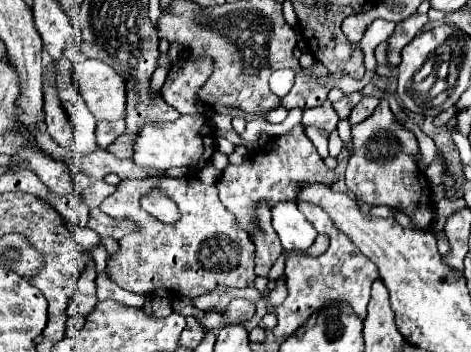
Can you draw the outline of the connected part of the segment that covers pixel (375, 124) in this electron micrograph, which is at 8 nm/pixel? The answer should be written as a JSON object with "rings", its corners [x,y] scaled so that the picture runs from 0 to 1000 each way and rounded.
{"rings":[[[809,287],[788,332],[745,366],[754,435],[741,452],[732,486],[732,520],[741,543],[771,577],[822,582],[830,594],[868,611],[877,651],[907,651],[919,628],[919,571],[915,537],[902,497],[890,486],[868,423],[890,423],[877,378],[839,344],[826,310],[826,287]]]}

